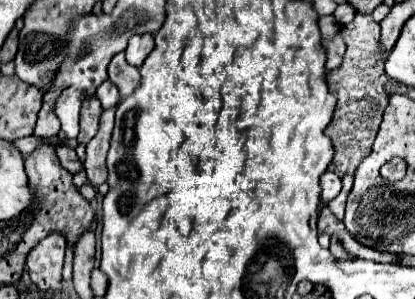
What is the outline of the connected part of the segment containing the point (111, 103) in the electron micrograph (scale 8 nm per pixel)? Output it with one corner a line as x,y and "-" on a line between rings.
105,80
99,88
97,88
97,98
103,106
103,110
109,110
109,108
117,108
119,102
121,102
121,96
119,96
119,90
109,82

